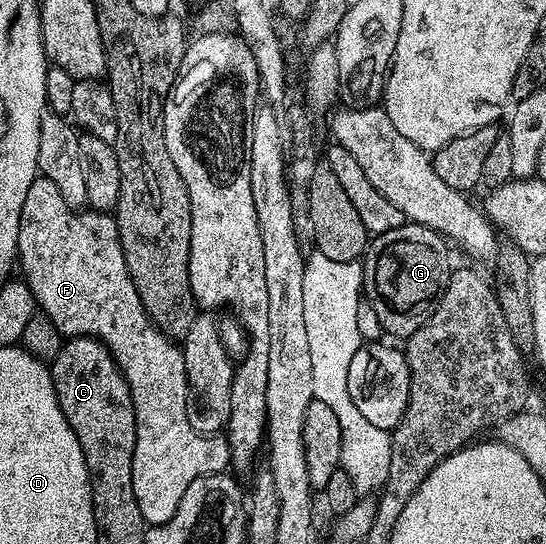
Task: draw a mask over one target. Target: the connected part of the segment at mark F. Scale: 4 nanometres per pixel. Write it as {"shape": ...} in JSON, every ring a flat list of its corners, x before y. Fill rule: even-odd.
{"shape":[[38,175,31,183,31,187,27,187,27,199,23,199,23,211,19,219,17,261,19,262,19,273,21,269,20,276,26,284,29,285,34,295,36,308,40,310,40,312,48,315,51,319,51,323,55,323,55,327,59,332,66,338,97,338,98,341,102,341,103,344,109,348,109,354,112,355,113,361,121,368,121,374,127,379,127,387,131,391,131,399,135,407,135,455,133,456,133,466,131,467,131,483,135,487,135,503,139,503,139,515,145,521,146,526,167,523,167,519,171,519,171,515,175,515,175,507,179,507,179,499,183,499,183,494,186,493,187,487,191,487,193,480,199,479,203,475,223,473,230,468,229,442,224,436,204,437,204,435,193,426,193,421,189,418,189,397,191,398,191,390,189,388,189,380,185,374,185,360,181,354,180,344,178,344,176,340,170,339,158,331,156,325,153,324,153,320,147,315,147,311,139,299,139,291,135,291,135,283,131,279,131,275,127,271,127,263,123,259,116,216,96,211,75,212,74,209,65,202,63,195,59,195,59,187,55,187,55,183,51,183,51,179]]}

